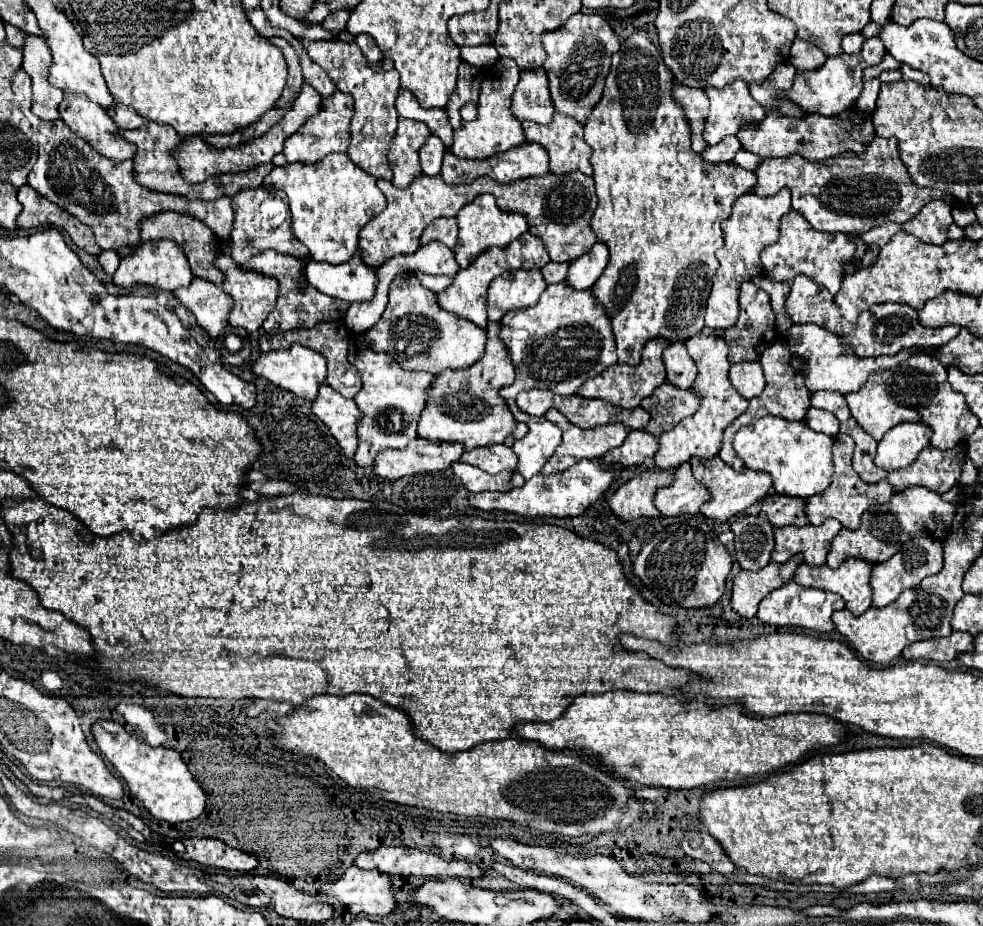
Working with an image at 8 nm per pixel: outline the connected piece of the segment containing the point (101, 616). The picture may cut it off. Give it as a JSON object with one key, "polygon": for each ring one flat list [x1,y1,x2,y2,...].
{"polygon":[[305,492,263,498,257,502,243,502,237,510,203,508,191,526,169,530,157,540,149,542,133,538,131,532,119,532,107,538,91,534,91,530,75,518,75,514,55,508,45,500,5,502,3,520,13,534,15,550,11,550,11,576,29,582,39,594,39,600,49,610,61,610,65,618,85,626,93,638,97,658,95,668,121,680,145,680,159,686,163,692,179,696,211,696,211,698,265,698,283,700,301,706,317,694,347,696,353,692,369,694,393,708,409,714,415,734,431,742,443,752,463,752,489,740,505,740,515,726,523,722,551,722,557,720,579,694,603,694,609,690,633,692,669,692,687,686,691,674,683,668,663,666,643,652,629,652,621,646,621,634,635,634,639,638,655,640,663,646,677,648,681,644,679,624,675,616,663,614,655,604,647,602,637,586,623,572,623,564,615,550,605,544,581,538,569,528,555,524,529,524,517,520,485,520,479,516,457,514,449,518,433,518,423,514,397,514,389,502,367,502,357,498,329,498]]}

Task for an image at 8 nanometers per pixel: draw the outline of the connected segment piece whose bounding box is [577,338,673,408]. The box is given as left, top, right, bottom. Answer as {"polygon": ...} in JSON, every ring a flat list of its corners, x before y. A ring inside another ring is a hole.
{"polygon":[[653,338,651,342,647,342,647,346,643,348,641,354,641,362,637,366,631,364,615,364,607,370,603,370,601,374,593,376,591,380,587,380,577,394,585,396,585,398,601,398,607,400,615,406,621,408,635,408,641,404,641,398,649,396,661,382,665,382,665,366,663,366,663,352,671,346,673,342,667,342,667,338]]}

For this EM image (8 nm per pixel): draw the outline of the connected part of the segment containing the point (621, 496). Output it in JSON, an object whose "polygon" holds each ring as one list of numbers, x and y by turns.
{"polygon":[[643,472,619,486,619,490,609,500,611,510,621,520,635,520,639,516,659,516,659,510,655,508,655,492,661,486,669,486,675,482,675,476,671,472]]}

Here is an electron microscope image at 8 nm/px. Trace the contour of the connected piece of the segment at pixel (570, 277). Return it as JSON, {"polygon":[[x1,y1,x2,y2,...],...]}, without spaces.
{"polygon":[[595,242,587,254,571,262,565,282,575,290,591,288,599,274,603,274,603,266,607,266,607,244,603,246,603,242]]}

